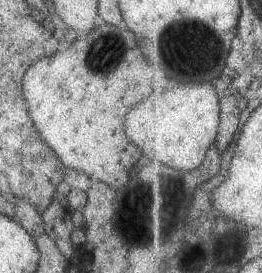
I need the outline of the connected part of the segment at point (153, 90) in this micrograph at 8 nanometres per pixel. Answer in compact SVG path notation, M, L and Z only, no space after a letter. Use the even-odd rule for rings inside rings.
M97 17L95 26L77 37L65 51L35 61L27 68L23 74L23 96L33 126L66 168L81 170L92 180L107 183L116 189L128 183L132 171L143 168L140 148L131 139L127 140L123 132L125 114L147 96L161 96L171 84L161 66L155 68L148 64L137 46L135 35L129 29L119 30Z

